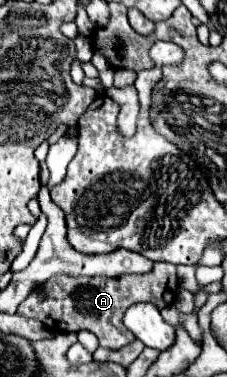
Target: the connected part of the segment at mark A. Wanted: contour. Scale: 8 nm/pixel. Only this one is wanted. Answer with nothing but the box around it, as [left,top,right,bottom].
[17,262,179,350]

